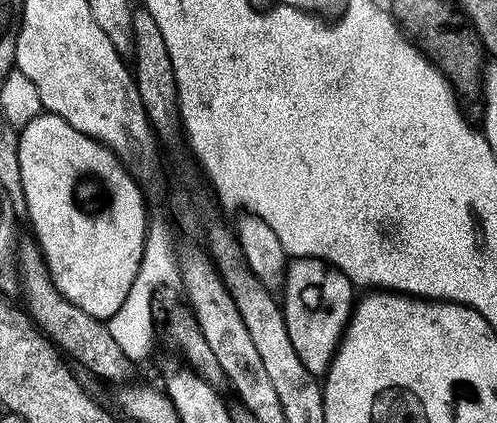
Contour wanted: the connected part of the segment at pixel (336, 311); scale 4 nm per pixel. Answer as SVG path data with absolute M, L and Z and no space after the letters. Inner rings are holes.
M298 257L288 262L282 290L286 331L290 331L290 343L294 343L294 352L298 355L298 359L302 359L306 371L310 371L315 377L323 378L327 374L336 348L340 346L340 338L344 336L344 328L348 326L348 319L352 316L354 308L352 292L354 292L352 280L342 270L335 269L326 261L319 261L317 257Z

